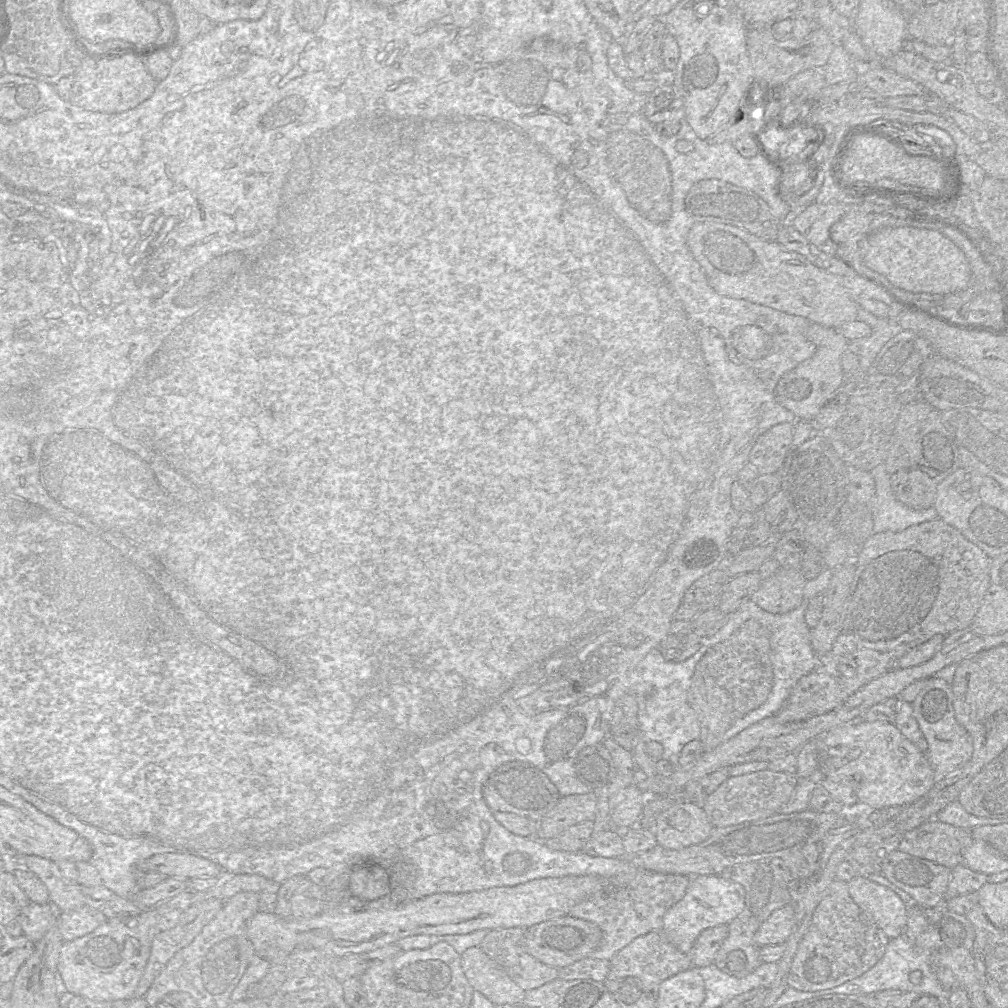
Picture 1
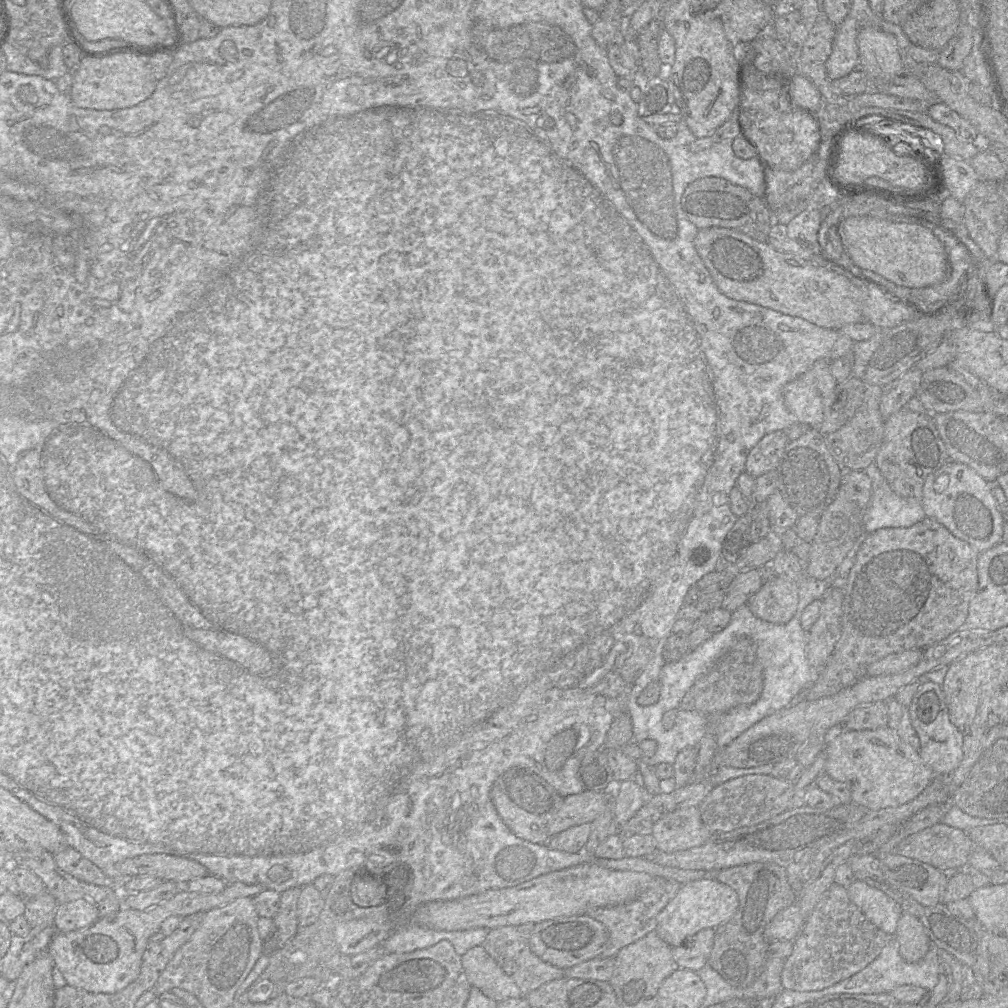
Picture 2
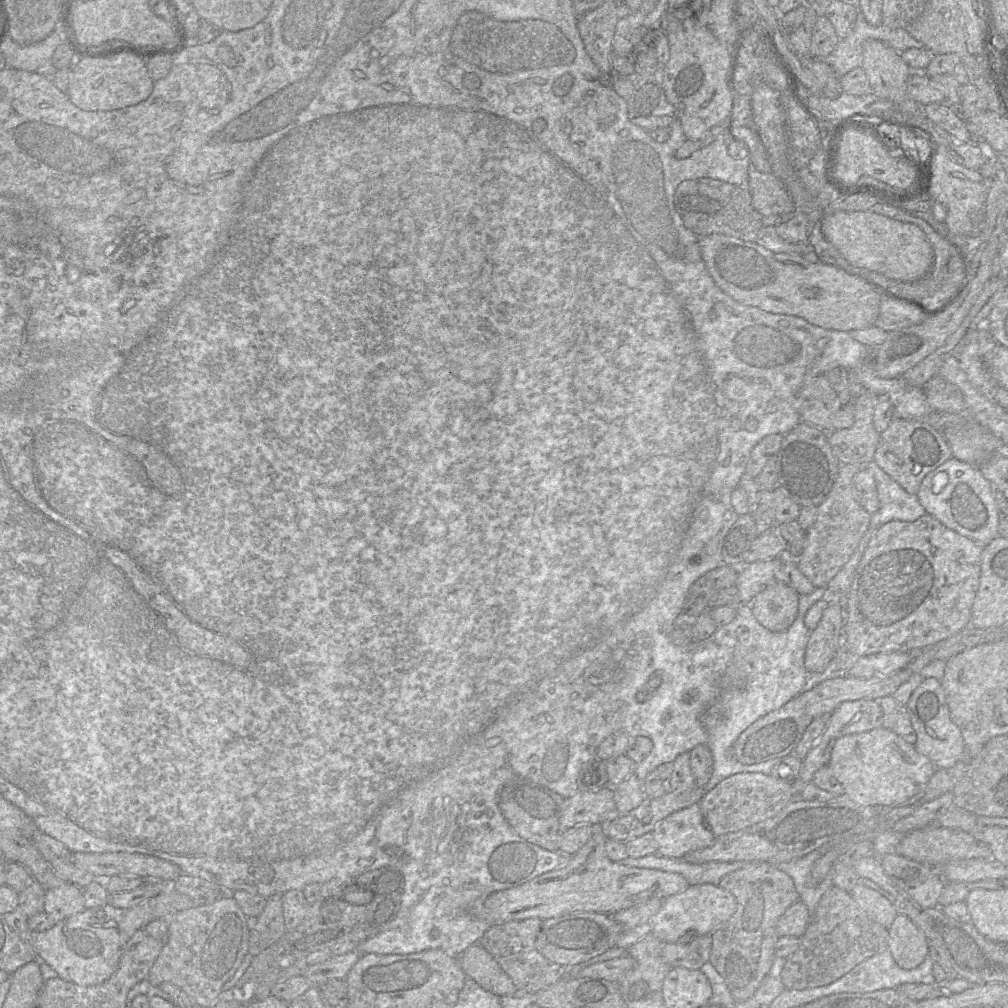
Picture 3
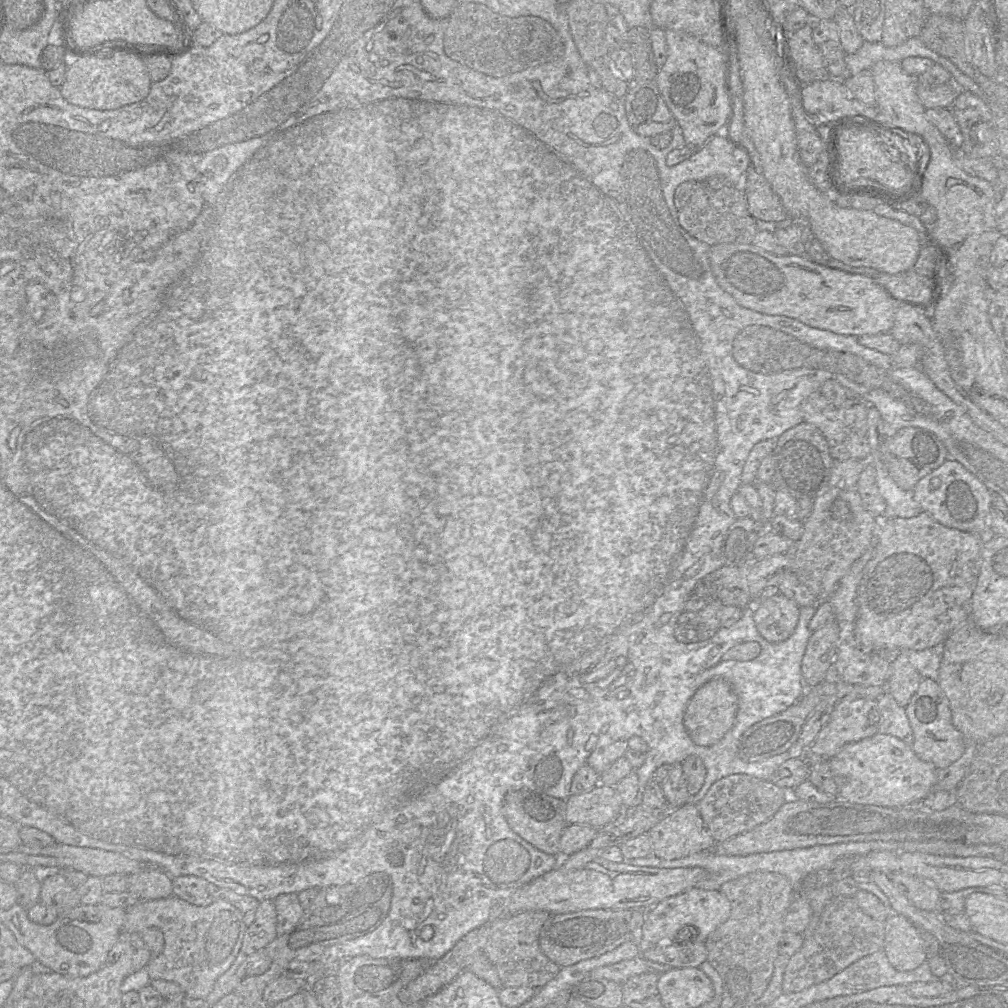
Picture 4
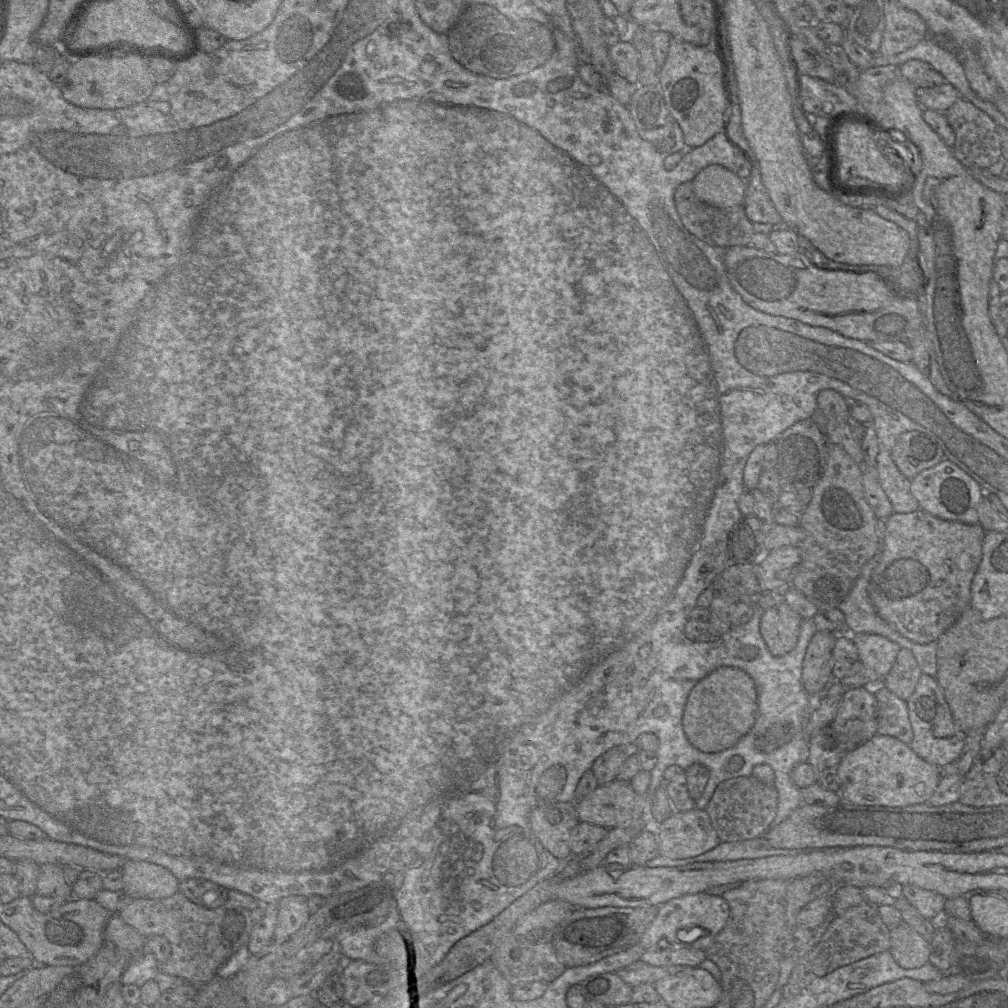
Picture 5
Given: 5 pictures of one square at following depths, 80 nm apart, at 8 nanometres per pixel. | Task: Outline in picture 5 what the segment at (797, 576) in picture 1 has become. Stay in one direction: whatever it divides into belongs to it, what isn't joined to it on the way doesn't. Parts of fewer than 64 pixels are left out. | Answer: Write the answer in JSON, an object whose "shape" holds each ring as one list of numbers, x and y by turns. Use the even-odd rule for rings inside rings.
{"shape":[[786,602,764,610,760,634,774,656,788,653,797,643,802,618]]}

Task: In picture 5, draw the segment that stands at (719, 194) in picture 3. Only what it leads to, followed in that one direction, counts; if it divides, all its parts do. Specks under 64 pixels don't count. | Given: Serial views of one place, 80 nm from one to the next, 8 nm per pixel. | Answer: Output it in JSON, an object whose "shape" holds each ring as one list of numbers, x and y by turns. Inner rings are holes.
{"shape":[[692,182,679,185,674,193,674,204,685,229,699,240,712,245,729,248,731,246,749,246,753,237,753,223,745,214,743,205,731,208,717,208,699,200,693,191]]}

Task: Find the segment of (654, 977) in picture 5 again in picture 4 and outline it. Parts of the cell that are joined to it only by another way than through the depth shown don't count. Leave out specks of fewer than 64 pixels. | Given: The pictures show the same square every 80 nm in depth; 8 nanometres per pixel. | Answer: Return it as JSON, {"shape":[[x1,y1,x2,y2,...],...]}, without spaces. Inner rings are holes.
{"shape":[[639,955,634,959,596,968,590,976,605,978,622,985,632,976,643,973,663,974,670,969,668,965,648,961]]}

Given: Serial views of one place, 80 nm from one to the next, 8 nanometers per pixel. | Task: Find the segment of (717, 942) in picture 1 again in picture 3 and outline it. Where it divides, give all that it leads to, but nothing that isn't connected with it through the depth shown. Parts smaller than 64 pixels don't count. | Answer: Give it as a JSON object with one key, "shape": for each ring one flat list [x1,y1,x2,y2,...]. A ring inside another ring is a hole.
{"shape":[[711,934,695,937,686,944,664,943,661,957,672,968,683,967,689,970,699,970,709,961,711,946]]}

